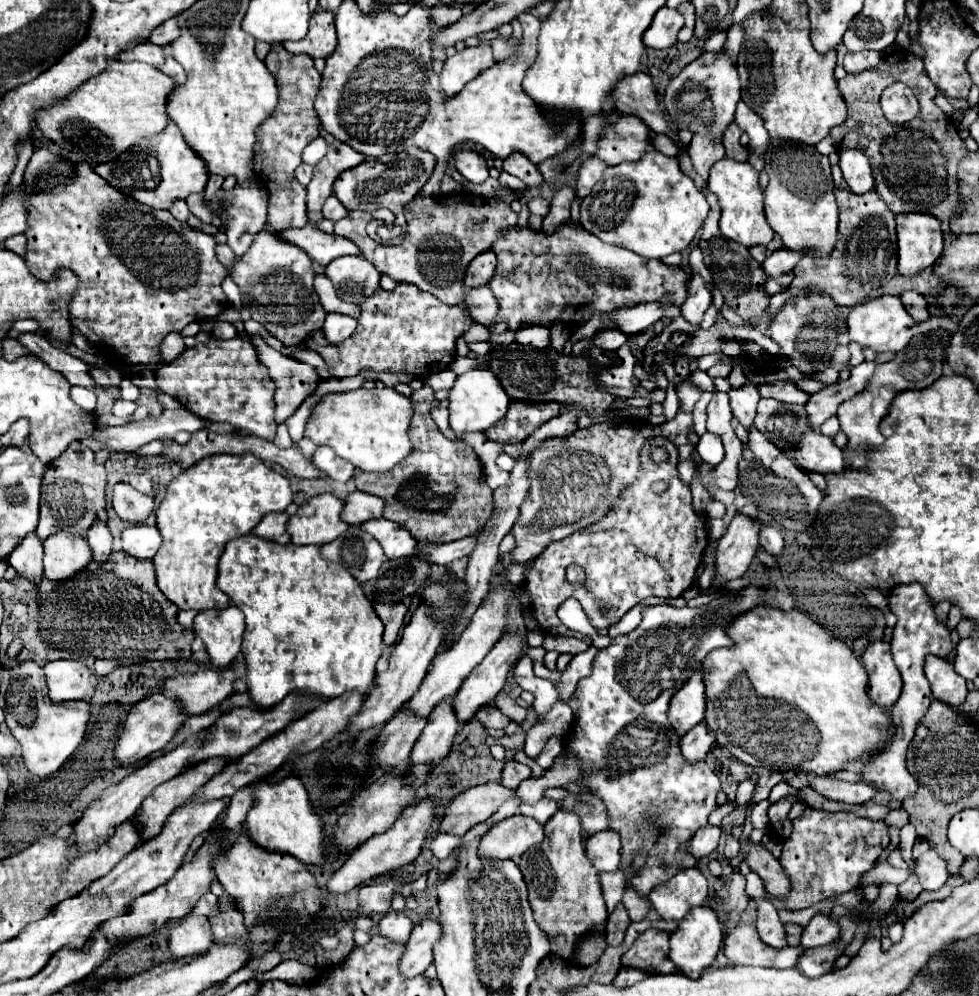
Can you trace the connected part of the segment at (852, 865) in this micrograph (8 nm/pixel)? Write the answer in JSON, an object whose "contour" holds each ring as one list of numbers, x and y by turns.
{"contour":[[806,808,792,822,792,832,784,842,780,864,792,882,792,894,784,902,786,910,802,910,842,892,860,886,860,878,870,870,880,852,888,846,888,826,848,812,822,812]]}

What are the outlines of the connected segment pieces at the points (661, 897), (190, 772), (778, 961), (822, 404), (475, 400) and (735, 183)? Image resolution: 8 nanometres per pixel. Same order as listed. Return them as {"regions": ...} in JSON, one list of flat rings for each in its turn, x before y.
{"regions":[[[698,868,680,870,666,884,656,886,648,900,664,920,682,920,692,906,704,904,708,898,708,882]],[[208,760,184,770,184,774,178,774,164,786,158,786,142,802,134,816,136,822,144,826,144,842,162,830,162,824,172,814,172,810,176,810,176,806,184,806,184,802,188,802,188,798,192,798,192,794,202,788,214,774,222,772,224,766,226,764,222,760]],[[736,924,732,930,726,932,724,938,724,954,732,964,744,966,764,966,764,968,794,968,798,956,804,948,786,946,786,948,768,948,756,928,752,924]],[[862,362,852,368,852,376,848,380,836,382,812,394,810,402,804,406,812,428,820,428,824,420,828,420,830,416,836,416,836,410,844,400,850,400,852,396,862,392,866,388,868,378,874,374,874,368,876,368,876,362]],[[474,368,466,374,460,374,448,392,448,400,450,426,458,436,462,432,484,432,486,428,494,426,506,414,510,404,510,398,506,390,500,386,500,380,488,368]],[[732,158,718,160,710,170,708,190,714,192,720,200,720,232,724,238,736,240,748,248,768,244,774,238,774,232,764,218,764,192,758,186,758,172,748,162,736,162]]]}

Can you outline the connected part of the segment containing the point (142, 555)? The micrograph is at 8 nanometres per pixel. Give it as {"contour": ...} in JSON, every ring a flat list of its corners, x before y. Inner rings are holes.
{"contour":[[130,526,122,532,122,550,138,560,152,560,162,546,162,536,156,526]]}

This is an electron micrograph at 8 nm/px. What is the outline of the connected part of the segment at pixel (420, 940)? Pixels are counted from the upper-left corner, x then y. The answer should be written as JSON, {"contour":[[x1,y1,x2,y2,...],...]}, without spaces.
{"contour":[[424,920,414,926,404,956,400,958,400,972,406,978,414,978,424,974,424,970,432,964,432,948,440,938,440,924,432,920]]}

